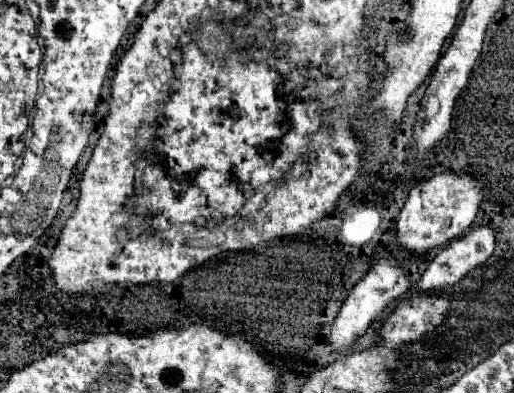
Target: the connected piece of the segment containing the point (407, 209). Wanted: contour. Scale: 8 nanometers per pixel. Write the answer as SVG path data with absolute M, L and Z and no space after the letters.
M434 173L432 177L426 177L410 189L410 195L400 211L396 239L410 253L420 253L438 245L446 245L472 225L482 199L482 189L470 175Z

